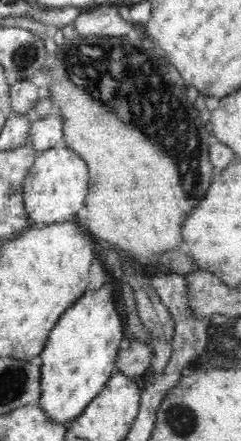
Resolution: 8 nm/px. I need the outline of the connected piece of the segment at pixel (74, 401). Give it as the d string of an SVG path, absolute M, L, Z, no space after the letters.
M104 283L98 290L86 289L60 315L41 354L42 396L39 403L52 419L68 424L104 390L115 371L124 333L118 292L110 283Z

